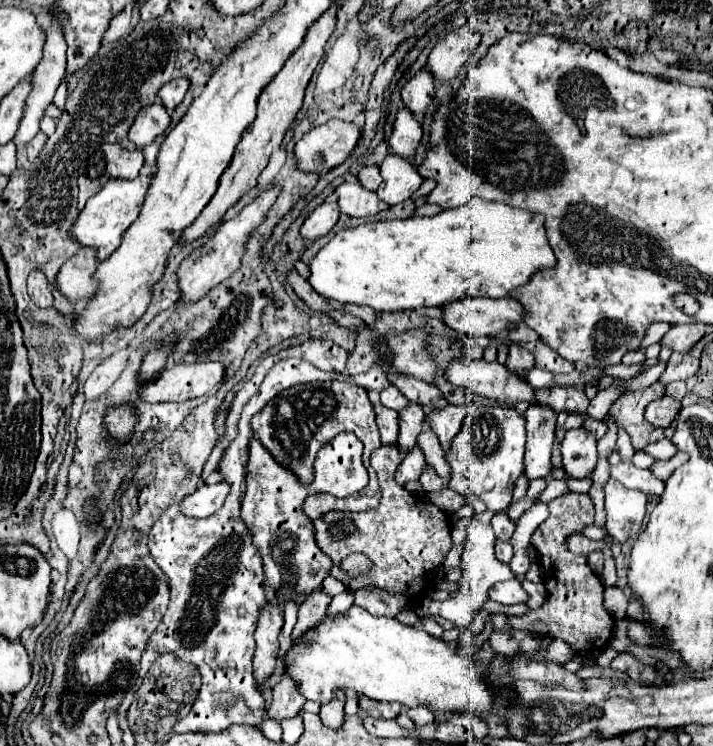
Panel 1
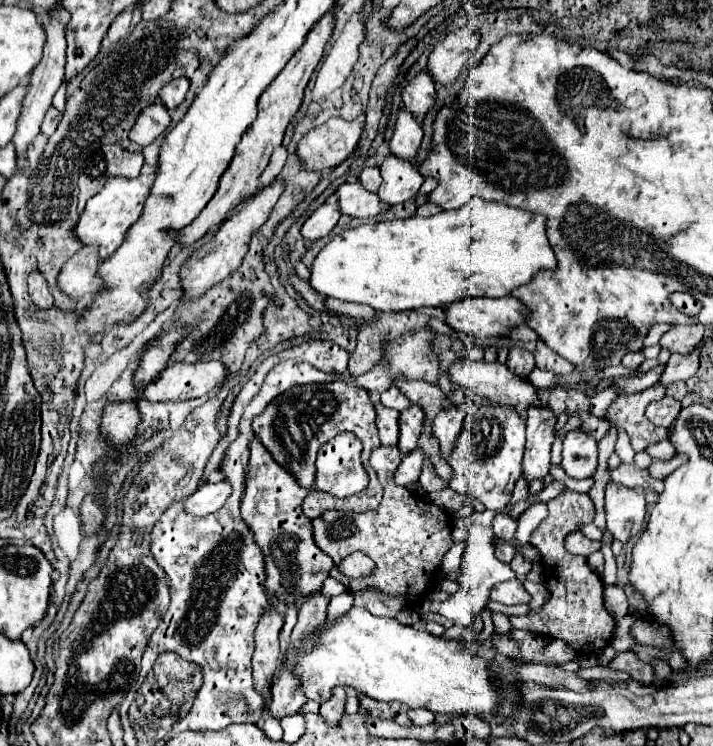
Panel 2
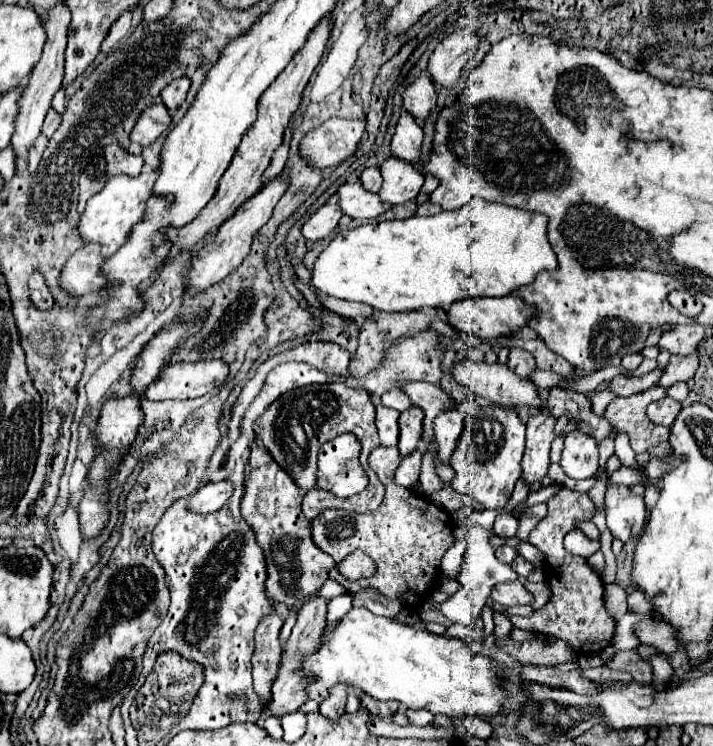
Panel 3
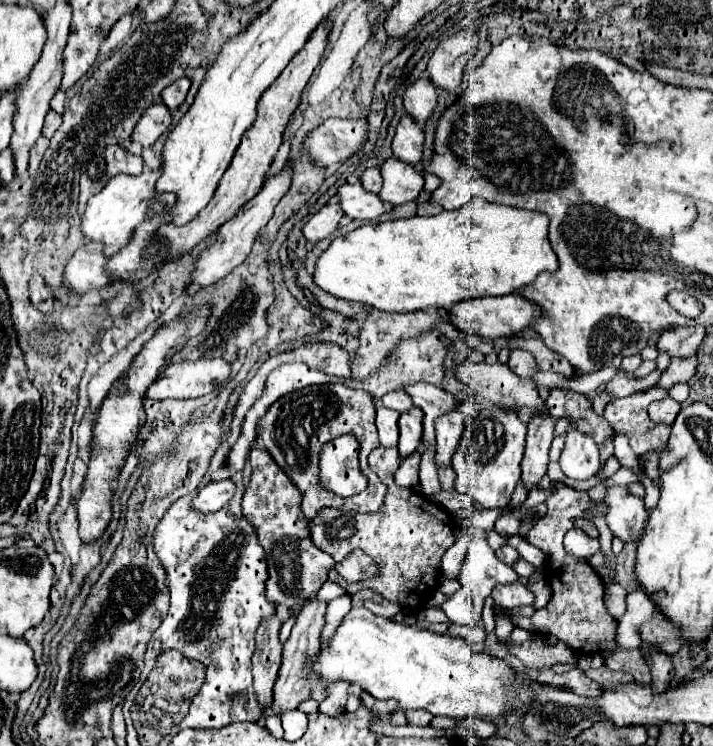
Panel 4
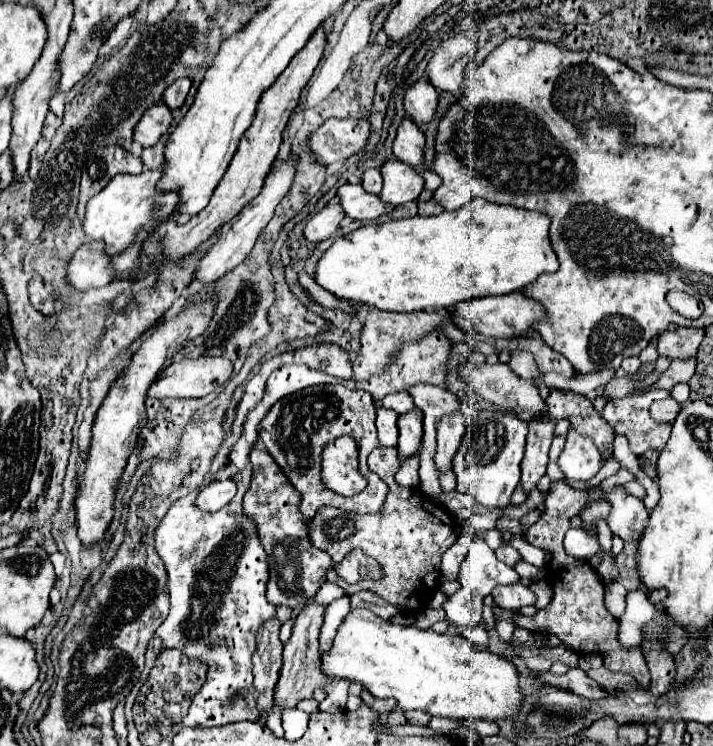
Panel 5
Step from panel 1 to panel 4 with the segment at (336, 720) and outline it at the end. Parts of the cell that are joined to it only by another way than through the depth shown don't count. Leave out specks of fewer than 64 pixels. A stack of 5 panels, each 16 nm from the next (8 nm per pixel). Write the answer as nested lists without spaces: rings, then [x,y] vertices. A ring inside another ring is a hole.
[[[336,682],[327,688],[328,696],[320,703],[319,711],[329,716],[336,716],[345,711],[348,698],[348,682]]]

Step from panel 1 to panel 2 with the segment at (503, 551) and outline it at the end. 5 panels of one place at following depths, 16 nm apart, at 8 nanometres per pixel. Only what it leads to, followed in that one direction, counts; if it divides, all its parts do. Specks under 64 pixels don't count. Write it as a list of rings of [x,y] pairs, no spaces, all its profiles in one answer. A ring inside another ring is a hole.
[[[498,542],[498,546],[496,546],[496,558],[500,562],[508,564],[514,558],[514,548],[508,542]]]

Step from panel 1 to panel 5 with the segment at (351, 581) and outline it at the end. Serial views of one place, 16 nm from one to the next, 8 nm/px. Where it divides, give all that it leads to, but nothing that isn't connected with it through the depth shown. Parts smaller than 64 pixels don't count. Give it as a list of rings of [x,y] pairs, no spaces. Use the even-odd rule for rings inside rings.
[[[378,446],[368,456],[368,466],[390,486],[390,498],[386,500],[382,512],[354,514],[336,510],[332,506],[320,508],[318,514],[308,522],[310,540],[316,548],[328,552],[334,562],[340,562],[348,552],[360,548],[380,564],[382,578],[362,580],[356,584],[344,582],[336,570],[330,568],[328,580],[342,586],[348,596],[360,590],[372,590],[390,604],[396,604],[400,610],[418,610],[440,588],[440,558],[456,542],[454,520],[444,508],[438,508],[442,504],[436,504],[430,498],[420,496],[416,490],[402,488],[394,482],[394,474],[400,468],[396,448]]]

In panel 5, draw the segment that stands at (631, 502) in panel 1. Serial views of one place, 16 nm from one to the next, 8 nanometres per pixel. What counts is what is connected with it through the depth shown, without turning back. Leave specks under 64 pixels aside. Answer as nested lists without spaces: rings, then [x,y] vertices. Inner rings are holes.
[[[614,486],[608,492],[608,502],[612,504],[612,512],[608,514],[606,522],[612,534],[624,542],[638,542],[648,522],[648,510],[644,502],[626,494],[622,486]]]

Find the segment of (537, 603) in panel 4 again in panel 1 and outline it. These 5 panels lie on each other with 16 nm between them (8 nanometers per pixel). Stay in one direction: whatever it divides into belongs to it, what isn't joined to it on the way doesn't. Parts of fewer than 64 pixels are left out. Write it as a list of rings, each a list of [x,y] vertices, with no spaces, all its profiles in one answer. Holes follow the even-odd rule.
[[[522,582],[522,586],[524,586],[524,590],[528,592],[528,608],[532,608],[532,610],[536,610],[536,608],[540,608],[542,604],[544,604],[544,600],[546,600],[546,588],[544,588],[544,584],[532,584],[532,582]]]

